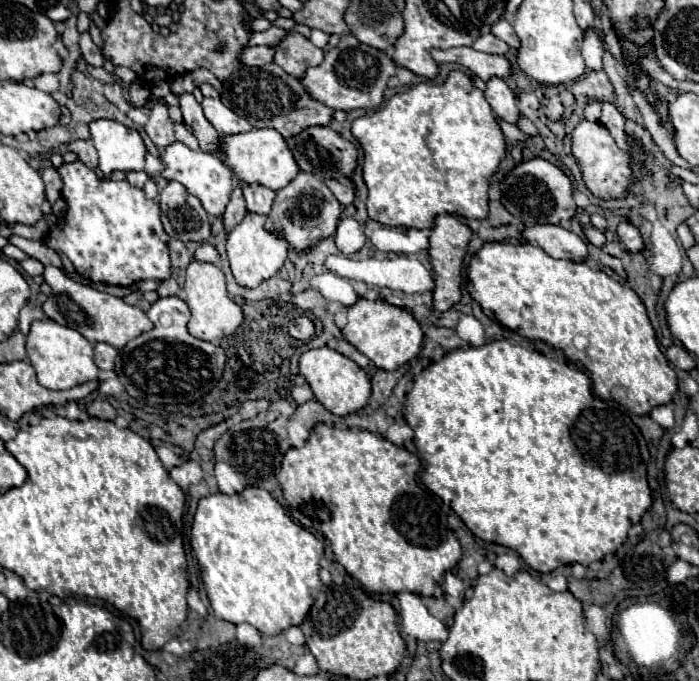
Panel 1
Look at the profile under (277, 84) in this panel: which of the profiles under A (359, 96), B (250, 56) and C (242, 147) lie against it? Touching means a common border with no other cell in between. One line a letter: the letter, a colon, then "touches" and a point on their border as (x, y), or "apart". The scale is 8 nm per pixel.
A: touches (312, 97)
B: touches (256, 66)
C: touches (272, 129)

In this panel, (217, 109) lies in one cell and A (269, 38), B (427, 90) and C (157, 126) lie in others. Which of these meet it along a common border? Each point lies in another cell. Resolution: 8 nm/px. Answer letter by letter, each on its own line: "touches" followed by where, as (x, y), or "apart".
A: apart
B: apart
C: apart

